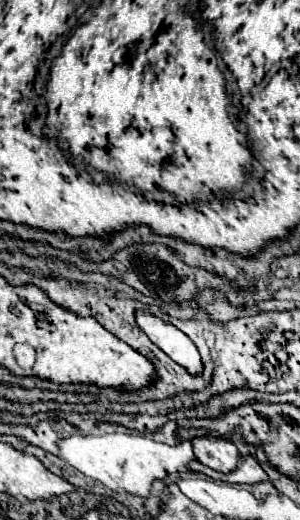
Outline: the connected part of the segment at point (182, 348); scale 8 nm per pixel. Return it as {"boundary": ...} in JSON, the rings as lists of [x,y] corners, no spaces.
{"boundary":[[[136,310],[136,324],[174,362],[182,364],[192,374],[202,370],[202,360],[200,360],[200,354],[194,346],[194,342],[184,332],[180,332],[174,324],[162,320],[156,314],[144,312],[144,310]]]}

